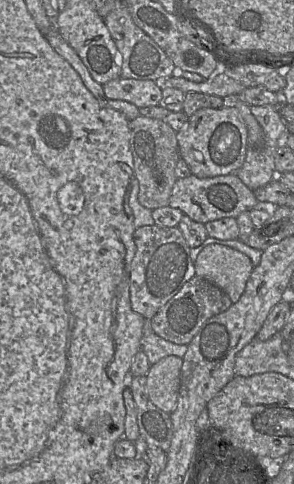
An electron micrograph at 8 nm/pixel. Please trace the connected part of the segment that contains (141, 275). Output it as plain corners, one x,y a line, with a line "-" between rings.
142,226
135,229
134,242
136,252
130,271
131,306
136,313
151,320
187,281
196,276
191,248
177,226

